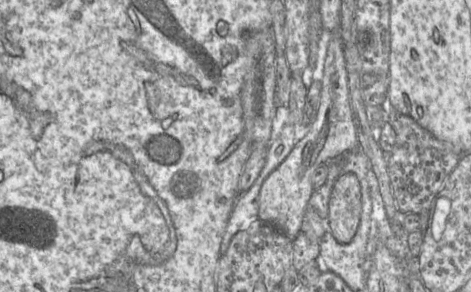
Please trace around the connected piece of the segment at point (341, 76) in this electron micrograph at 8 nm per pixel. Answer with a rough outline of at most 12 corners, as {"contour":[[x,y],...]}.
{"contour":[[333,33],[320,105],[265,179],[259,220],[294,239],[320,164],[359,147],[344,43]]}

